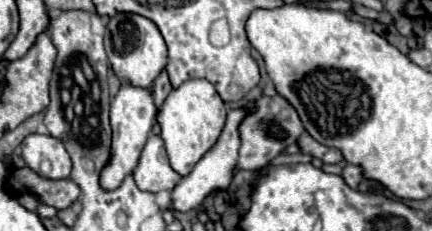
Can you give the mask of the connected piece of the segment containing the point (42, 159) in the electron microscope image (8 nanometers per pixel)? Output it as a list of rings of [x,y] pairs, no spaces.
[[[27,135],[21,143],[25,165],[45,179],[67,179],[71,173],[71,157],[63,143],[51,135]]]

